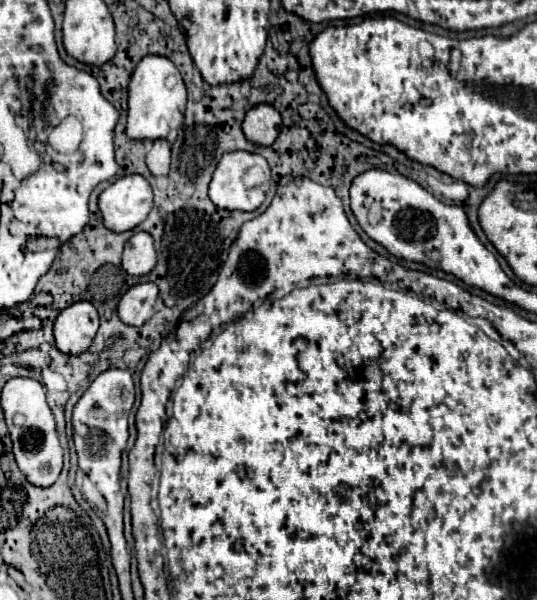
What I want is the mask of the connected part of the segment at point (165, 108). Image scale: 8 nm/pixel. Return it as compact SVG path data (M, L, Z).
M149 54L145 56L129 84L129 110L127 110L127 136L135 140L169 140L173 142L177 138L177 132L183 124L183 112L187 102L187 88L183 84L183 78L177 70L177 66L165 58Z

